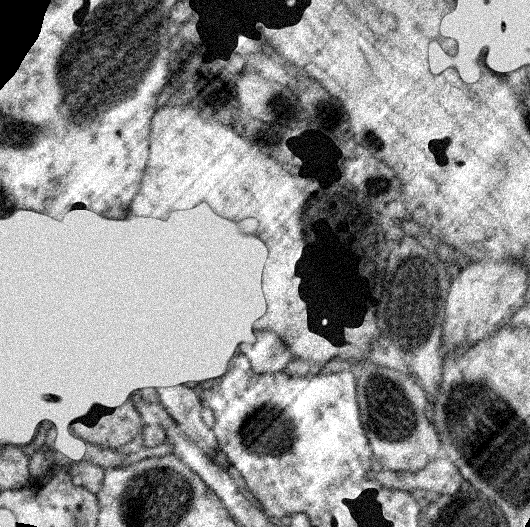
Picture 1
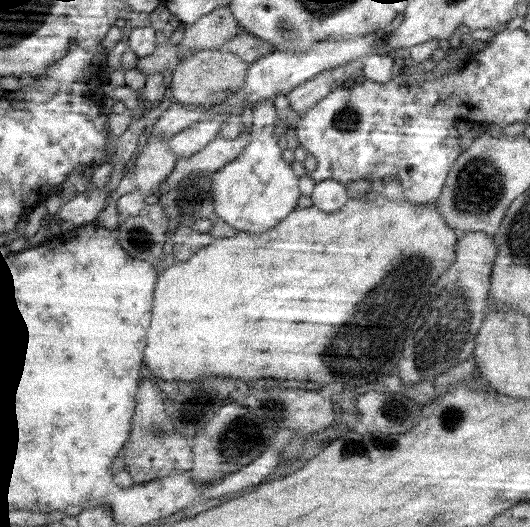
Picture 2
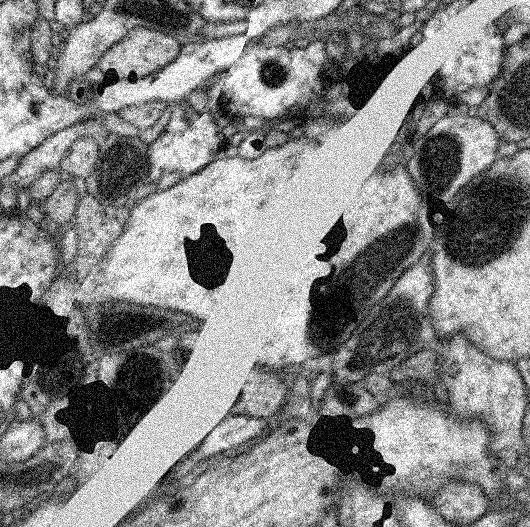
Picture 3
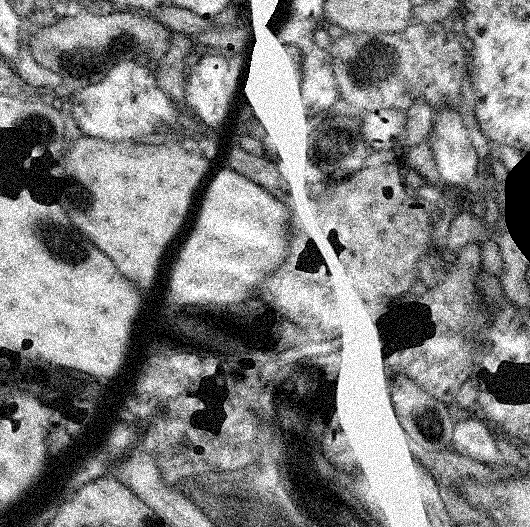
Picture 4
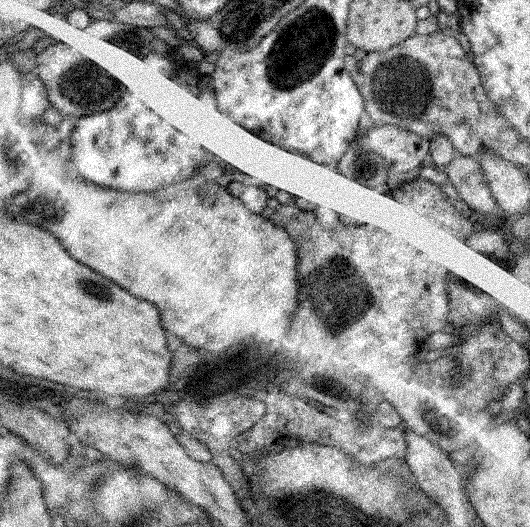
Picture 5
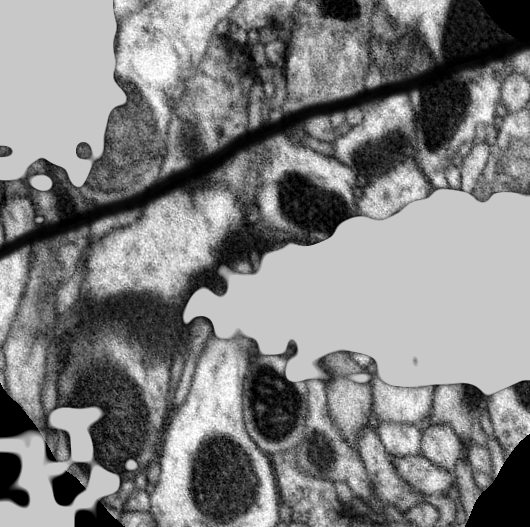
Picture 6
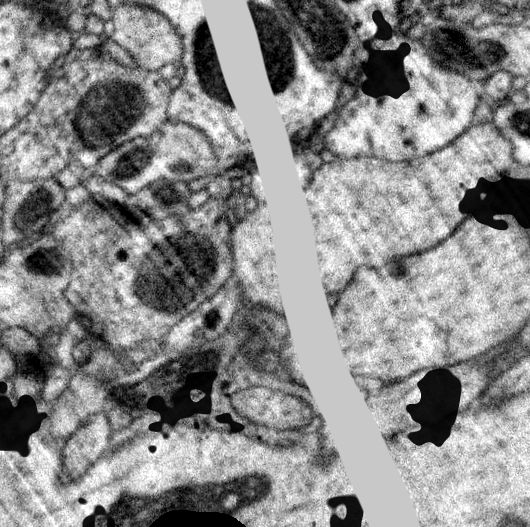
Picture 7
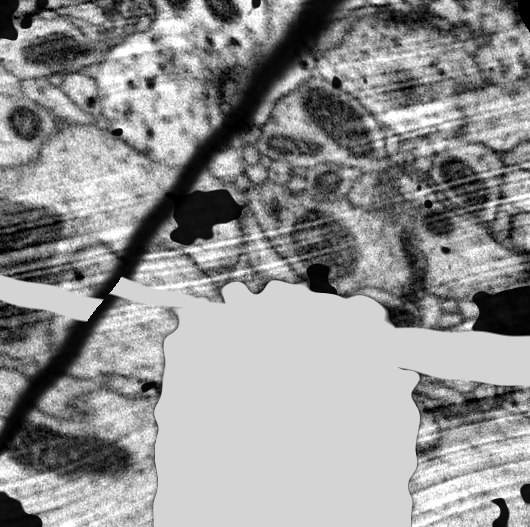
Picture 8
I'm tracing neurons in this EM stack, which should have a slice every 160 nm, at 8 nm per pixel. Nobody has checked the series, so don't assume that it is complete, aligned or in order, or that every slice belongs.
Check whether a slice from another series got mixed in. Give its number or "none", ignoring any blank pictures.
6

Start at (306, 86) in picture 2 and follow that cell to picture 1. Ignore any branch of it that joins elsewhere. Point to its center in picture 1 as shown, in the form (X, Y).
(184, 406)

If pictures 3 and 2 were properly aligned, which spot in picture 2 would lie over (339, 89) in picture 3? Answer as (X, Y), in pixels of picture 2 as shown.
(403, 126)

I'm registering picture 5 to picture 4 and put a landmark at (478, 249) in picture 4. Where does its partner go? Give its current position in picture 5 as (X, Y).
(513, 256)

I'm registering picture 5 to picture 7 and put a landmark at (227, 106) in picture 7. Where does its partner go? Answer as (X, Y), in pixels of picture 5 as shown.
(306, 88)

